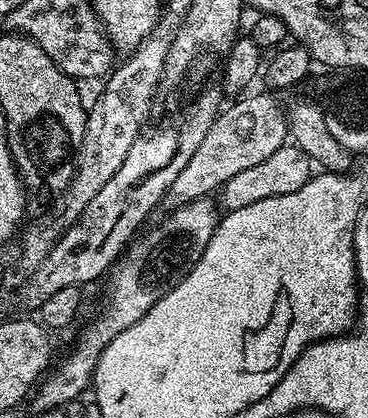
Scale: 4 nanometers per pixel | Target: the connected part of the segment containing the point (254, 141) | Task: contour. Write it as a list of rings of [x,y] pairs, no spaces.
[[[265,93],[242,96],[234,100],[233,105],[220,110],[191,160],[168,187],[163,200],[166,208],[180,207],[193,200],[210,196],[213,193],[211,191],[216,192],[222,188],[225,181],[234,174],[241,173],[244,169],[251,169],[258,162],[271,157],[277,149],[286,146],[290,134],[286,112],[282,105],[280,107],[275,102],[274,94]]]

